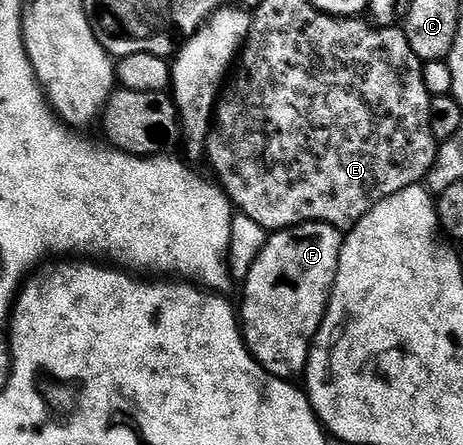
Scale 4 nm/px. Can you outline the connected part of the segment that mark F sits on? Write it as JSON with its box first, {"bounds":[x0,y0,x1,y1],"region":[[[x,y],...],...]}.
{"bounds":[239,222,342,380],"region":[[[304,222],[302,226],[270,233],[255,264],[251,264],[249,274],[243,280],[245,299],[241,306],[239,302],[239,321],[241,332],[245,335],[245,346],[253,354],[253,359],[269,374],[286,380],[296,379],[296,374],[297,377],[304,375],[313,337],[317,335],[317,329],[329,309],[329,295],[333,292],[342,241],[342,231],[336,226],[326,222]]]}

